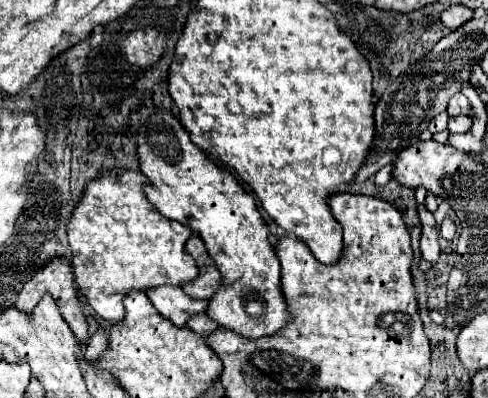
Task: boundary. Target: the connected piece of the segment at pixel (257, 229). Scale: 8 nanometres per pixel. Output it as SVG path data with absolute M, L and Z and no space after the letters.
M159 110L155 116L151 116L149 124L141 128L137 150L139 150L141 172L151 182L145 188L151 204L163 216L167 216L175 222L181 222L181 224L189 226L195 234L199 234L223 276L221 290L217 290L217 294L211 298L207 316L213 322L217 322L217 326L237 332L239 336L249 338L249 340L257 340L261 336L271 336L273 332L279 332L281 328L285 328L291 320L291 314L287 308L285 294L281 290L281 266L279 266L275 248L269 242L269 226L265 224L263 216L259 214L253 196L243 190L243 186L233 178L231 172L215 166L207 158L207 154L191 142L187 130L181 126L181 122L171 112Z

